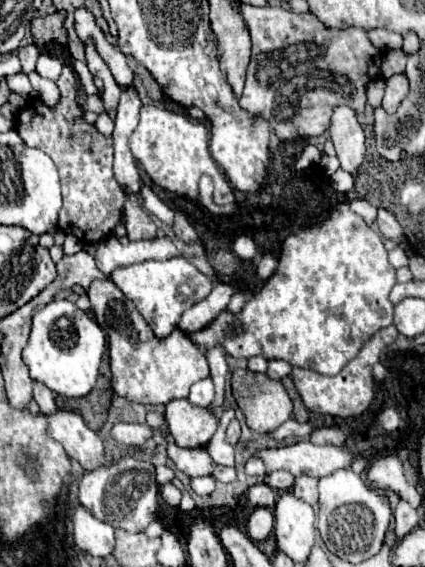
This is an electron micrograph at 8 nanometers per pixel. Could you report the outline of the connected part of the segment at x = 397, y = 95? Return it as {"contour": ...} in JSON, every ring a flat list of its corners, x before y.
{"contour":[[398,73,398,75,392,75,384,81,386,81,386,93,384,95,394,95,394,111,396,111,396,107,400,105,400,101,408,93,408,79,406,79,406,75]]}

